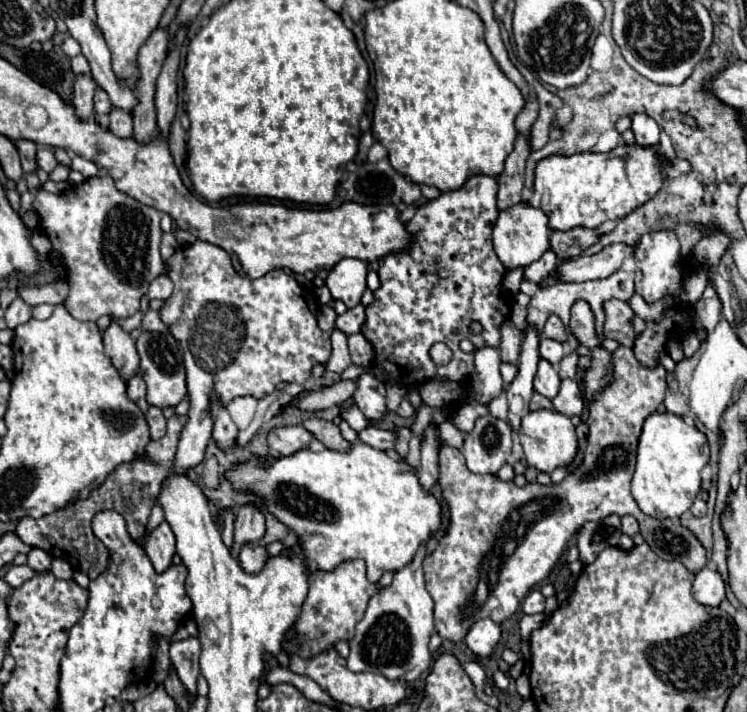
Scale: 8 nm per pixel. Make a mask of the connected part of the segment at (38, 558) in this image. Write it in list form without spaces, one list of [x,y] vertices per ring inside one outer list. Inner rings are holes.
[[[32,548],[32,552],[28,554],[28,566],[34,572],[46,572],[50,570],[50,564],[52,564],[52,558],[40,548]]]

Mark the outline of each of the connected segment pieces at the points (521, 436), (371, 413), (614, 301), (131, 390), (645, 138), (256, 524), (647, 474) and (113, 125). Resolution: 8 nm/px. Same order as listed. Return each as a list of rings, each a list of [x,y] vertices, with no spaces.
[[[556,410],[528,412],[522,418],[522,424],[520,424],[520,430],[516,432],[516,436],[518,436],[518,442],[522,444],[528,466],[538,468],[540,472],[552,472],[558,466],[570,464],[578,452],[578,438],[574,432],[574,424],[570,422],[568,416],[564,416]]]
[[[362,374],[358,378],[358,392],[354,392],[356,406],[364,412],[368,420],[382,420],[388,412],[386,408],[386,388],[372,376]]]
[[[610,298],[604,302],[604,314],[606,320],[604,320],[602,336],[612,338],[622,346],[632,346],[636,336],[632,326],[632,318],[634,318],[632,308],[618,298]]]
[[[140,374],[132,376],[132,380],[128,382],[128,398],[130,398],[134,404],[138,404],[138,408],[140,408],[142,412],[148,410],[148,402],[146,402],[146,384],[144,384],[144,380],[140,378]]]
[[[634,116],[632,118],[632,132],[640,146],[656,146],[660,142],[660,126],[650,116]]]
[[[244,506],[236,512],[234,520],[234,544],[230,548],[232,558],[238,558],[246,544],[256,544],[266,532],[264,514],[256,506]]]
[[[654,412],[646,418],[638,442],[638,462],[632,478],[632,498],[638,508],[658,520],[682,516],[700,492],[700,472],[710,460],[708,438],[672,412]]]
[[[112,108],[110,112],[110,132],[118,138],[132,138],[132,116],[118,110],[118,108]]]

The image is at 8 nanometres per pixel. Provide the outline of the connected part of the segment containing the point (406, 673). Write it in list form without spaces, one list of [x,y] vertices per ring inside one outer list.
[[[426,542],[420,546],[416,558],[396,572],[390,586],[380,588],[368,604],[364,618],[356,624],[356,634],[350,642],[348,668],[352,672],[376,672],[386,678],[414,682],[428,670],[432,654],[428,648],[430,636],[434,632],[432,608],[434,602],[424,588],[422,560],[426,556]]]

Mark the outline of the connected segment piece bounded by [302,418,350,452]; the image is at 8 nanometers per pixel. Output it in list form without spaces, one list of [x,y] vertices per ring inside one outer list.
[[[306,418],[302,422],[302,426],[330,450],[344,452],[350,446],[350,442],[346,442],[342,438],[342,434],[340,434],[340,430],[334,422],[328,422],[328,420],[322,420],[322,418]]]

